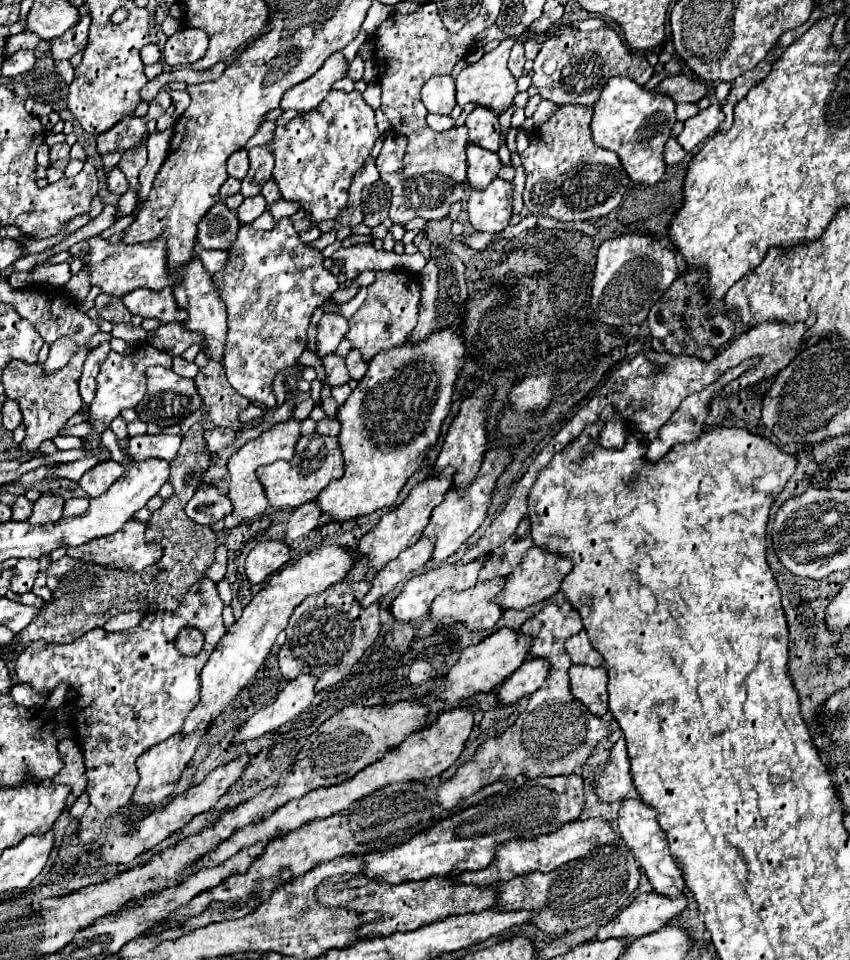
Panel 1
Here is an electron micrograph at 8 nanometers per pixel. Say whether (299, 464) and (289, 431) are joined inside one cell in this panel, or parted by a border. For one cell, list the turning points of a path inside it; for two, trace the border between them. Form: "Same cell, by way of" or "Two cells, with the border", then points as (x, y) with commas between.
Two cells, with the border (269, 507), (267, 495), (256, 475), (257, 468), (272, 464), (277, 460), (291, 460), (294, 456), (295, 444), (302, 435)

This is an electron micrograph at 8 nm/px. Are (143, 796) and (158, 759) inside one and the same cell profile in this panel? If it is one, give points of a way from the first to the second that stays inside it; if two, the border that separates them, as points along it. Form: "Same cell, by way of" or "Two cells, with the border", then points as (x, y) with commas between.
Same cell, by way of (140, 794)

